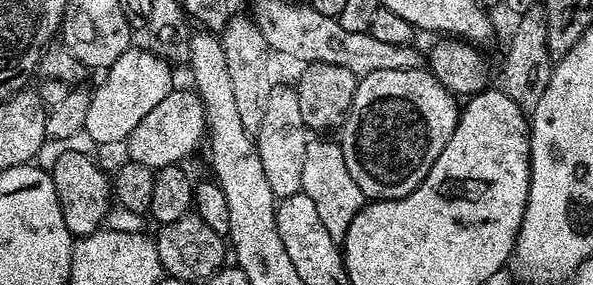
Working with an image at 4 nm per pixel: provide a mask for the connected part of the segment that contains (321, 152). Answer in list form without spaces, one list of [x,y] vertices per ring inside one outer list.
[[[309,139],[305,146],[303,175],[301,177],[302,193],[311,197],[312,204],[319,213],[324,228],[332,236],[334,242],[341,243],[346,237],[348,225],[365,205],[366,197],[360,192],[356,180],[344,163],[344,154],[339,143]]]

